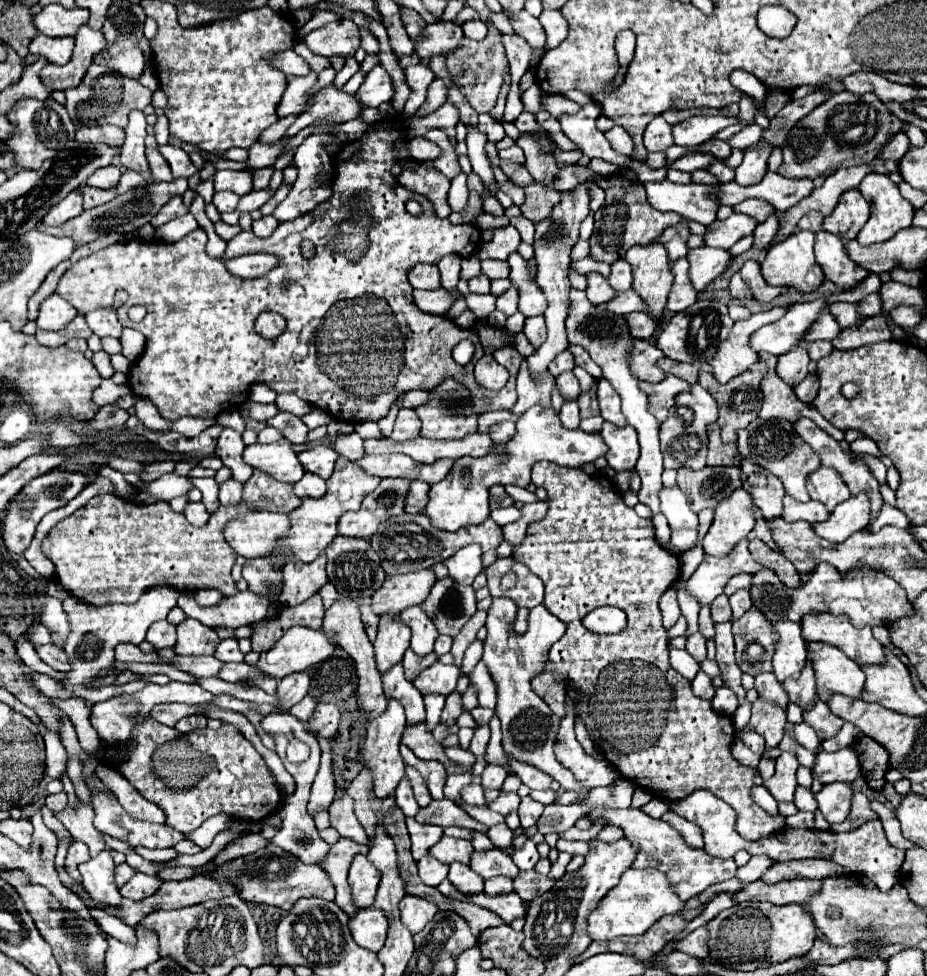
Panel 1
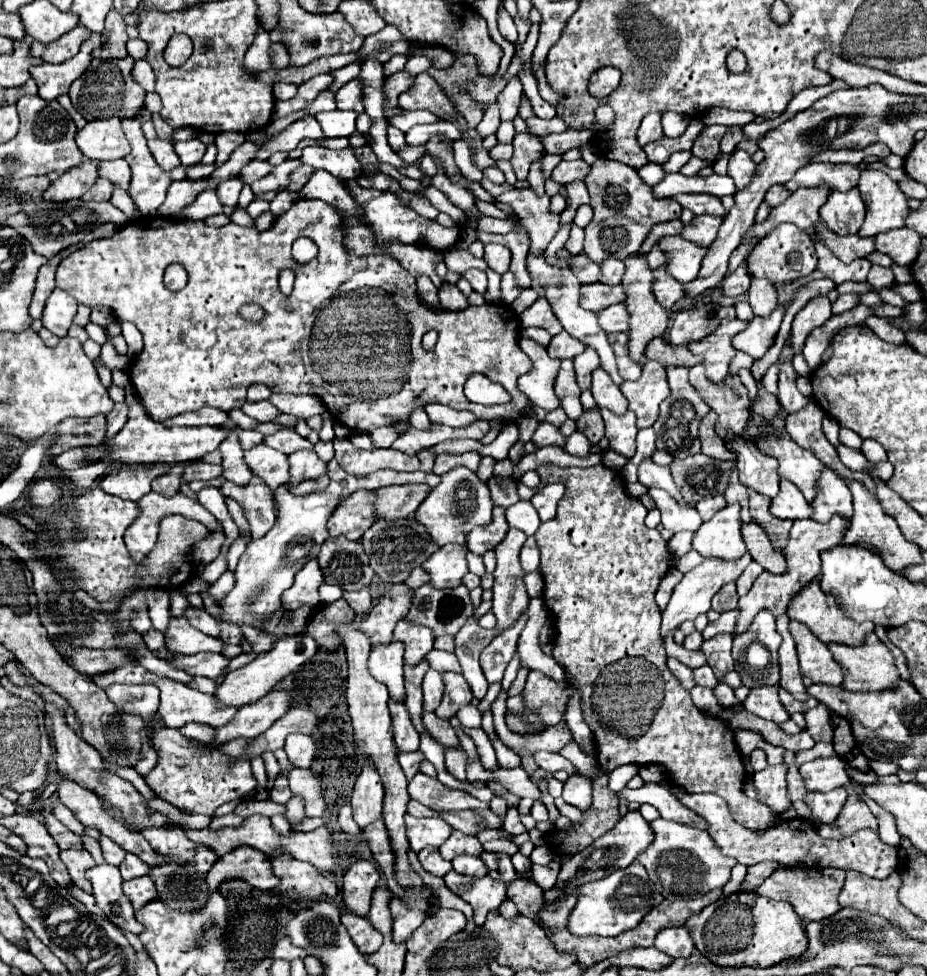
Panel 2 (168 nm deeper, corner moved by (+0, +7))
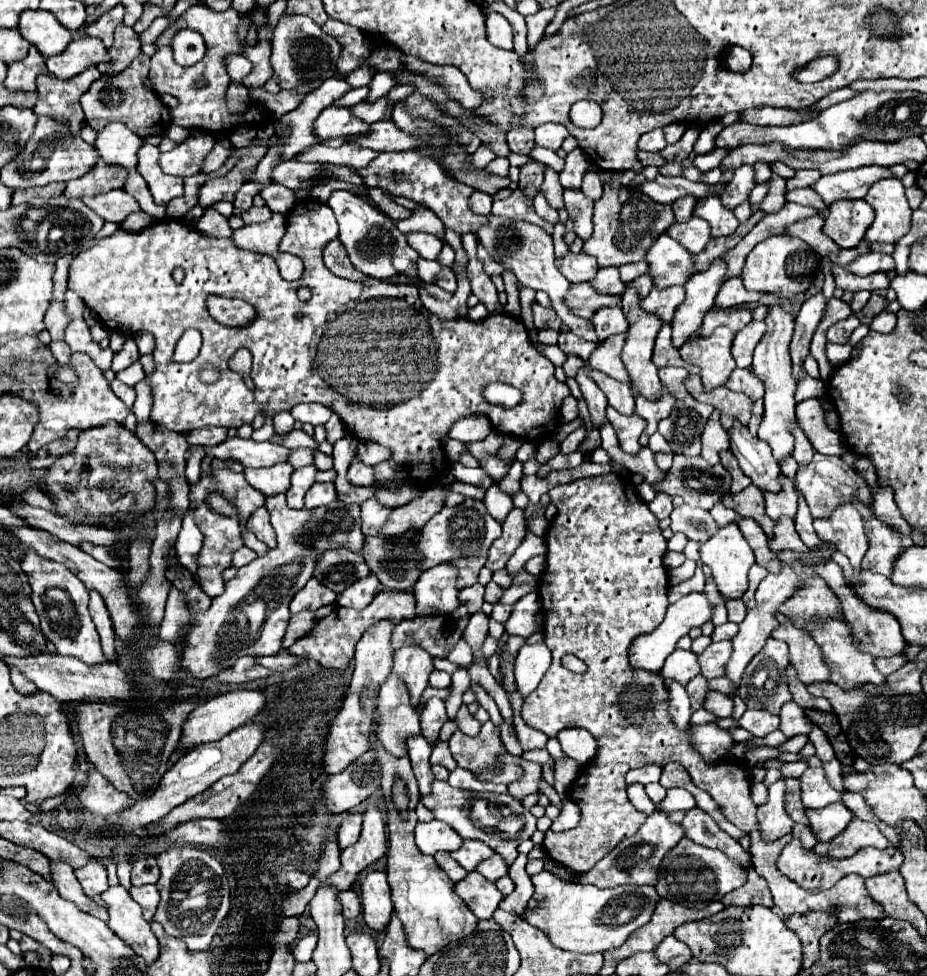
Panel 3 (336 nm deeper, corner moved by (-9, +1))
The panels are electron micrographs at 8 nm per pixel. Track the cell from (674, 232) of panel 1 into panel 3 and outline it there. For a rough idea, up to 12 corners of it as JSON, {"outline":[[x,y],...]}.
{"outline":[[645,274],[627,286],[639,290],[639,298],[645,298],[653,288],[653,280]]}

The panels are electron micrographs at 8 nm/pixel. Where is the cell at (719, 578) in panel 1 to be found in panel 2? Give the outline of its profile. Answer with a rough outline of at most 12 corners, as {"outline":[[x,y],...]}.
{"outline":[[704,558],[662,612],[662,636],[710,610],[710,600],[750,562]]}

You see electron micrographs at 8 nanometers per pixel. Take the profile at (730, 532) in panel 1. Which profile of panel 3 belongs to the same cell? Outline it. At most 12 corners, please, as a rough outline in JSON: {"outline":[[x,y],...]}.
{"outline":[[737,524],[701,544],[725,598],[741,598],[755,558]]}

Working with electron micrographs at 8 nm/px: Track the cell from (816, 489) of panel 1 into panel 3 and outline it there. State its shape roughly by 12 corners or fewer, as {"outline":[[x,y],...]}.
{"outline":[[853,504],[813,526],[859,570],[867,552],[863,518]]}

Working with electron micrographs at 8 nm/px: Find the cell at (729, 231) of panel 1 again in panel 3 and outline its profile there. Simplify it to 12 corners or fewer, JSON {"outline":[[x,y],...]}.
{"outline":[[703,218],[675,222],[667,234],[691,254],[699,254],[711,240]]}

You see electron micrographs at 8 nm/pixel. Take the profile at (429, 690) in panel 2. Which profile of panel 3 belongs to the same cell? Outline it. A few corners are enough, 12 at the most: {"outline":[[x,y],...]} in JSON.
{"outline":[[431,698],[421,712],[421,736],[435,746],[447,722],[445,702]]}

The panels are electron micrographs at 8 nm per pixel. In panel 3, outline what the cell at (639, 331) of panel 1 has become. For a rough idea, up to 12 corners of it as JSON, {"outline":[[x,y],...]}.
{"outline":[[607,306],[595,312],[599,342],[611,334],[627,332],[629,326],[619,306]]}

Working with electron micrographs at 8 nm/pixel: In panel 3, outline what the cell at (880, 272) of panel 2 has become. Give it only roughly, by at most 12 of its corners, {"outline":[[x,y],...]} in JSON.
{"outline":[[871,294],[857,318],[875,318],[887,308],[887,300]]}

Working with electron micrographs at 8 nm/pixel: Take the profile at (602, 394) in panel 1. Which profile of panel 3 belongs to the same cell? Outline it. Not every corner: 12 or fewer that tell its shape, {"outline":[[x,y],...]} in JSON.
{"outline":[[591,370],[591,380],[605,392],[619,414],[633,414],[629,384]]}

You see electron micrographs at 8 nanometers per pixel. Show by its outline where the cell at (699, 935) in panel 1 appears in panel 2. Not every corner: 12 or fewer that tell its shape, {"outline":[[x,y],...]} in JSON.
{"outline":[[686,926],[658,932],[654,946],[674,958],[694,952]]}

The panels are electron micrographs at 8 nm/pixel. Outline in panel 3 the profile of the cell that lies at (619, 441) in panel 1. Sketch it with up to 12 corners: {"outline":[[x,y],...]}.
{"outline":[[607,406],[607,420],[625,452],[641,450],[639,436],[645,420],[637,414],[623,416]]}

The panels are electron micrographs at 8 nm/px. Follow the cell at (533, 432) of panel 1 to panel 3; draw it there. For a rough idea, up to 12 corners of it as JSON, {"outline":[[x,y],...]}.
{"outline":[[483,502],[443,508],[421,528],[419,568],[451,562],[477,582],[501,524]]}

